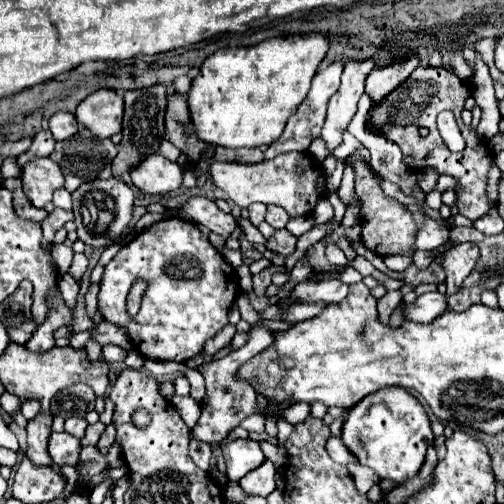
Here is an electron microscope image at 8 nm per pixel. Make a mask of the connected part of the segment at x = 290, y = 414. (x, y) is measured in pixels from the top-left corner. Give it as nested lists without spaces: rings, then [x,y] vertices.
[[[294,404],[292,408],[288,408],[288,410],[284,410],[282,412],[282,416],[290,422],[290,424],[298,424],[300,420],[304,420],[304,416],[308,416],[310,414],[310,406],[308,404]]]

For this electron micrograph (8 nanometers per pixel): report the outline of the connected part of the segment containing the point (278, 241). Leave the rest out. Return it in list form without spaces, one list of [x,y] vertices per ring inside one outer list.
[[[276,230],[268,240],[266,240],[266,248],[280,252],[282,256],[288,256],[294,252],[296,248],[296,236],[292,236],[288,230]]]

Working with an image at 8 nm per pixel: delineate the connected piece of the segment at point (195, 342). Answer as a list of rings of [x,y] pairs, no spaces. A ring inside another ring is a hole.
[[[168,216],[150,228],[142,230],[130,244],[122,246],[118,254],[106,266],[106,272],[100,282],[98,306],[104,314],[104,320],[124,326],[130,334],[134,348],[150,360],[176,360],[186,362],[202,352],[206,340],[214,338],[226,324],[228,324],[228,308],[238,296],[238,276],[236,270],[222,258],[222,254],[210,244],[206,234],[192,222]],[[144,278],[148,280],[148,290],[142,298],[140,312],[130,318],[126,312],[126,296],[134,280]]]

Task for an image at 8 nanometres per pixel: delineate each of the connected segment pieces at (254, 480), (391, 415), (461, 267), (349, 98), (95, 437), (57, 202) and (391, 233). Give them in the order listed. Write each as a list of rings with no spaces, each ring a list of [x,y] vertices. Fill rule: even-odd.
[[[266,460],[260,468],[252,470],[248,476],[244,476],[238,484],[242,486],[244,494],[250,494],[250,496],[268,496],[270,492],[274,492],[276,484],[274,484],[274,476],[276,476],[276,470],[272,466],[270,460]]]
[[[384,388],[384,392],[376,392],[376,396],[366,396],[360,404],[346,412],[342,428],[342,442],[358,458],[358,462],[370,466],[382,478],[394,478],[398,484],[418,474],[426,448],[432,440],[434,434],[430,430],[426,410],[404,388]]]
[[[470,242],[458,244],[458,246],[450,248],[450,252],[444,254],[444,270],[446,270],[448,294],[458,292],[458,286],[472,272],[474,264],[478,262],[478,256],[480,256],[478,248],[474,244],[470,244]]]
[[[374,60],[348,62],[344,66],[342,84],[328,104],[326,124],[322,128],[322,138],[326,140],[328,150],[334,150],[342,144],[342,132],[346,130],[348,122],[356,114],[358,98],[364,92],[364,82],[372,68],[374,68]]]
[[[96,422],[96,424],[88,426],[86,436],[82,438],[82,446],[96,446],[98,440],[100,440],[100,434],[104,432],[104,428],[106,428],[106,426],[104,426],[102,422]]]
[[[64,187],[54,192],[52,202],[55,207],[59,207],[65,210],[72,209],[71,194]]]
[[[354,152],[354,156],[348,158],[348,164],[356,172],[356,194],[362,200],[362,222],[364,222],[362,242],[364,242],[364,246],[370,248],[372,252],[376,252],[378,256],[390,256],[390,254],[408,252],[408,248],[412,248],[412,244],[416,240],[416,226],[412,224],[412,216],[408,216],[408,212],[404,212],[402,204],[388,198],[380,190],[378,180],[370,172],[370,168],[362,162],[358,152]]]

